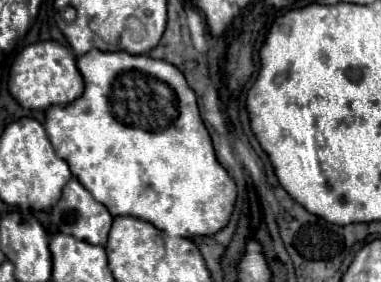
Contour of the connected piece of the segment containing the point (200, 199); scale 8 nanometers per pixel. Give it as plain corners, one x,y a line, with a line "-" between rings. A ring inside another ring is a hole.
91,49
89,53
81,55
77,59
77,67
83,75
83,83
85,83
85,91
79,99
75,99
73,103
59,107
53,105
47,109
47,117
45,117
45,128
49,141
55,149
55,153
67,161
71,178
75,177
83,183
83,187
87,187
87,191
91,191
91,195
95,195
95,199
99,199
99,203
103,203
107,207
107,211
111,211
113,219
115,217
135,217
141,221
147,221
151,225
155,225
157,229
165,231
169,237
197,237
197,235
213,235
219,229
223,229
229,221
229,215
233,211
233,203
235,203
235,181
233,177
225,171
225,167
217,161
215,157
215,149
211,143
211,137
199,117
199,107
197,107
197,97
195,93
189,89
183,73
167,63
167,61
159,61
159,59
151,59
149,55
131,55
125,51
117,51
117,53
109,53
109,51
99,51
99,49

